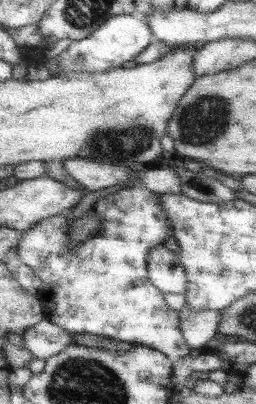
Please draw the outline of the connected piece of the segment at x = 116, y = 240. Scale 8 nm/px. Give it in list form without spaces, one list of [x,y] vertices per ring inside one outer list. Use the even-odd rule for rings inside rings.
[[[140,184],[98,199],[91,210],[101,216],[101,227],[96,236],[78,246],[69,244],[69,230],[74,222],[68,221],[70,210],[47,218],[30,230],[22,232],[19,238],[19,258],[31,266],[43,282],[38,298],[44,305],[47,317],[51,317],[54,324],[72,334],[95,334],[149,346],[168,355],[173,364],[176,364],[195,353],[195,350],[185,341],[181,329],[181,314],[172,310],[167,303],[166,294],[156,288],[149,277],[150,253],[158,246],[164,246],[175,234],[175,224],[159,202],[160,195],[156,191],[148,190]]]

